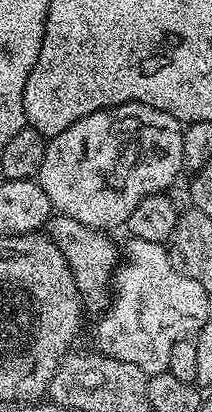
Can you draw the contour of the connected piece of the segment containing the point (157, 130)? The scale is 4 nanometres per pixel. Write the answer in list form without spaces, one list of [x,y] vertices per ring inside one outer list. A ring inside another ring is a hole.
[[[125,102],[119,106],[109,106],[107,110],[97,110],[88,116],[84,116],[80,120],[76,120],[76,124],[64,128],[64,132],[60,132],[54,138],[47,141],[46,151],[44,152],[44,164],[40,164],[40,172],[36,179],[38,187],[48,196],[51,207],[53,207],[58,214],[68,216],[72,220],[80,220],[80,224],[91,226],[93,230],[114,232],[117,226],[118,229],[125,227],[128,216],[132,216],[132,208],[136,208],[136,204],[140,204],[140,200],[144,200],[153,194],[161,194],[169,191],[171,189],[169,186],[177,180],[178,173],[183,173],[183,133],[183,123],[176,121],[172,116],[168,116],[168,112],[160,112],[156,108],[145,106],[139,102]]]

